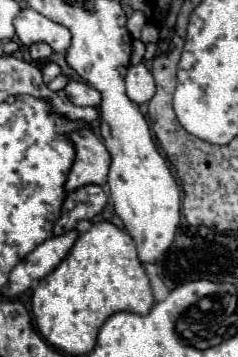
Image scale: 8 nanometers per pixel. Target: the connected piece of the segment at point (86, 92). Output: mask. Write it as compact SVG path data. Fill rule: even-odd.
M70 80L66 84L66 96L70 102L74 102L76 106L98 106L100 104L100 94L98 90L94 90L90 84L86 82L76 82Z

